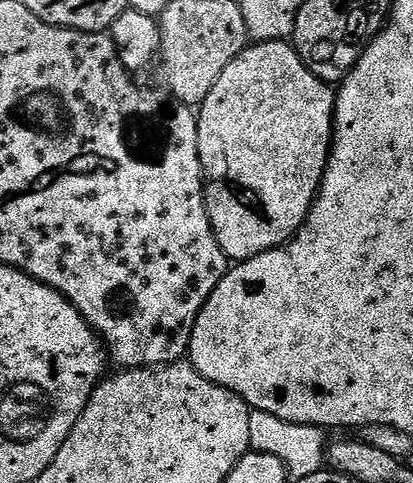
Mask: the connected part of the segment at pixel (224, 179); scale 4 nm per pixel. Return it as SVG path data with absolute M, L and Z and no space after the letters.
M276 39L270 43L254 42L223 69L219 81L207 93L207 97L199 105L197 116L197 144L199 145L199 157L201 158L201 174L205 180L205 208L211 221L211 229L223 249L226 260L244 261L255 257L259 253L267 253L271 249L283 246L284 243L294 239L297 230L305 224L305 218L317 199L317 190L321 188L321 182L325 176L325 170L329 164L329 150L333 147L333 118L337 108L337 91L330 84L325 83L301 60L301 54L297 52L292 42L284 39Z

